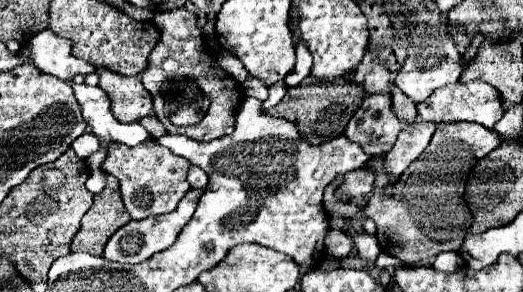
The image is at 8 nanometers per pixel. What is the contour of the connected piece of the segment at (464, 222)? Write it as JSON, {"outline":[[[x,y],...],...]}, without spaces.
{"outline":[[[472,122],[438,124],[426,152],[422,152],[422,156],[402,174],[402,180],[394,186],[394,196],[374,192],[370,196],[370,202],[364,208],[366,218],[372,218],[378,226],[376,236],[382,248],[406,264],[414,264],[428,256],[438,256],[440,252],[458,252],[472,224],[472,212],[464,200],[464,186],[466,186],[464,176],[468,178],[472,166],[488,152],[492,152],[498,144],[500,144],[500,136],[480,124],[472,124]]]}

